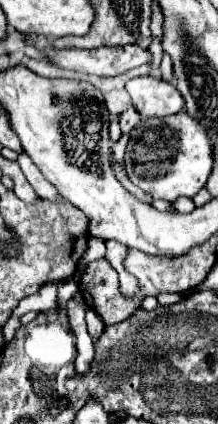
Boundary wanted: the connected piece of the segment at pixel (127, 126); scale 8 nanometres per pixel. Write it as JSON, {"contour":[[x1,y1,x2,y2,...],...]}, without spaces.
{"contour":[[128,108,122,116,120,116,120,128,124,134,130,134,134,130,134,126,140,122,140,116,134,108]]}

